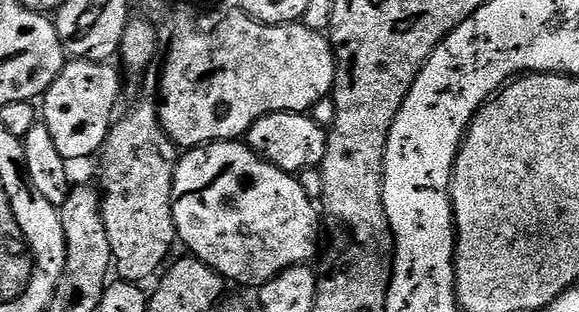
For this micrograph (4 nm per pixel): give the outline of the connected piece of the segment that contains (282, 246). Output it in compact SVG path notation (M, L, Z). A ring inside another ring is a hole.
M240 140L210 142L185 154L172 171L172 215L177 239L182 246L184 242L191 257L214 268L229 283L253 288L266 285L286 268L303 266L312 260L308 258L317 257L316 241L322 238L322 222L317 207L312 207L313 199L302 192L299 177L271 166Z

